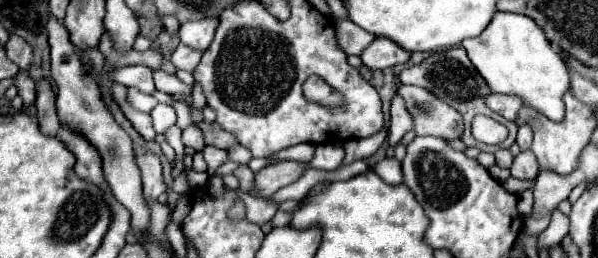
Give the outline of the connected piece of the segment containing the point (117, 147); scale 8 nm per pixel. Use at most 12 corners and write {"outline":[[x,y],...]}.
{"outline":[[51,16],[57,116],[103,158],[105,182],[143,238],[151,210],[131,138],[67,28]]}

